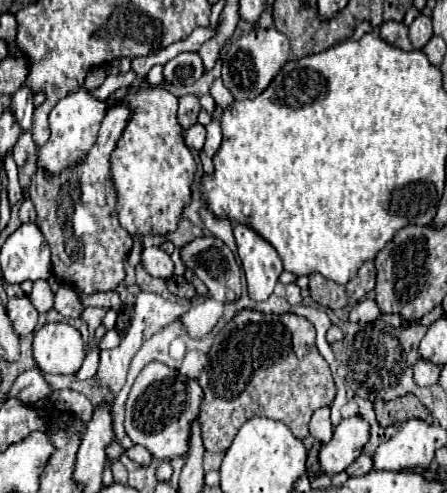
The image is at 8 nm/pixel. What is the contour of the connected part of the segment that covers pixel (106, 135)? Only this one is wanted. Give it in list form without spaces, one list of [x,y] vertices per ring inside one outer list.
[[[117,105],[107,111],[87,161],[81,163],[77,173],[73,167],[59,173],[59,191],[57,175],[37,171],[31,179],[29,195],[37,209],[37,227],[53,253],[53,273],[57,279],[69,281],[85,293],[115,291],[117,285],[125,279],[123,257],[131,251],[133,239],[119,225],[115,215],[115,187],[111,179],[109,157],[129,119],[131,111],[125,105]]]

